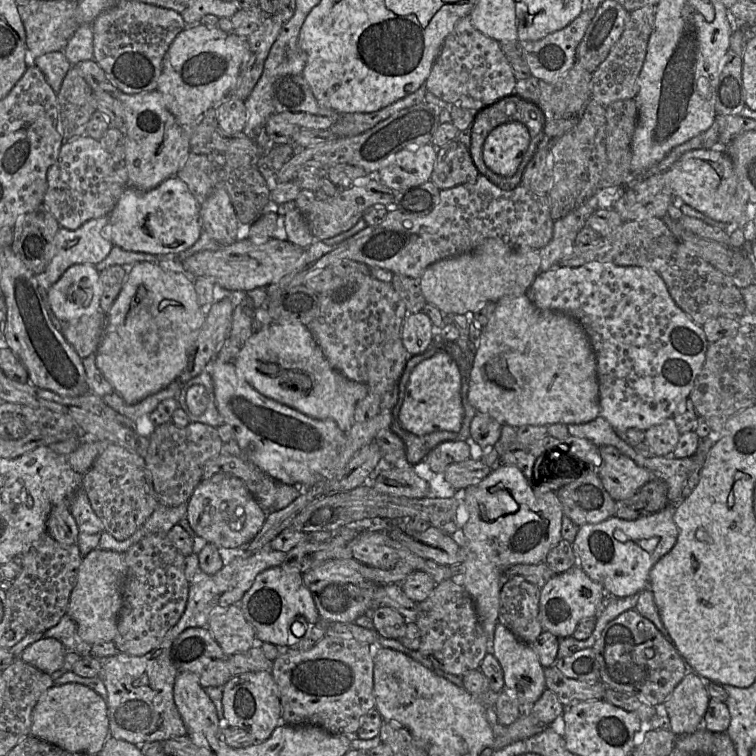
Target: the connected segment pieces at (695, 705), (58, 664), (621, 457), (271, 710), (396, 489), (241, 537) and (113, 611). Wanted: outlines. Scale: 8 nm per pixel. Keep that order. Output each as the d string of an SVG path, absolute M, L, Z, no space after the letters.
M685 674L663 702L670 721L670 730L681 736L702 727L709 696L698 676Z
M43 638L27 646L20 658L51 675L63 666L66 652L66 648L57 639Z
M613 446L599 447L602 467L599 478L617 502L633 496L643 485L654 479L653 473L635 463Z
M248 672L231 677L223 686L222 708L226 726L248 731L256 743L264 742L282 721L279 690L270 672Z
M383 459L363 485L369 485L381 493L407 498L420 499L429 494L429 484L418 477L411 467L393 467Z
M219 473L202 480L187 502L186 517L197 536L218 548L236 550L249 544L262 529L265 511L246 485L230 474Z
M98 548L83 558L66 612L76 623L77 633L83 641L91 645L114 641L126 575L124 553Z

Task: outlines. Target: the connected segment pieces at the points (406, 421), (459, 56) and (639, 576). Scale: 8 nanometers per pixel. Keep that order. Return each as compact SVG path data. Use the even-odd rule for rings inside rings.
M439 350L411 372L398 415L399 423L404 430L418 436L437 431L459 432L463 414L460 369L449 353Z
M468 15L445 39L425 85L438 98L474 111L495 98L515 93L516 81L500 43L474 28Z
M669 503L664 509L636 520L613 516L599 523L579 527L572 544L577 566L581 567L591 580L600 583L610 597L621 598L641 592L649 587L652 567L676 544L676 506L677 504Z

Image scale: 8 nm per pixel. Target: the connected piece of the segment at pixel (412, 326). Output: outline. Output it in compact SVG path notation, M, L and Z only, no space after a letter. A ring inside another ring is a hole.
M420 311L408 314L405 318L401 329L401 340L411 356L419 355L436 342L436 332L430 318Z

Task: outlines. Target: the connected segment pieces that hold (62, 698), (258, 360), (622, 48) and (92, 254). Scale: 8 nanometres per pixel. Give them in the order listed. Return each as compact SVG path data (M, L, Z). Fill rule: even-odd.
M54 684L34 707L30 734L69 752L99 754L109 737L107 704L94 690L82 684Z
M276 321L267 328L254 332L241 346L233 363L239 374L262 395L312 418L332 420L345 433L355 423L356 404L368 394L365 384L348 379L330 365L312 332L298 321Z
M648 5L630 12L625 29L612 47L606 59L598 66L592 74L591 99L607 107L611 103L634 99L638 89L638 77L642 69L648 41L653 31L655 19L655 6Z
M104 215L87 221L76 230L68 230L59 227L52 244L50 259L44 271L44 274L51 285L57 282L63 273L72 265L96 265L108 256L114 245L101 236L101 230L108 221L109 215Z

